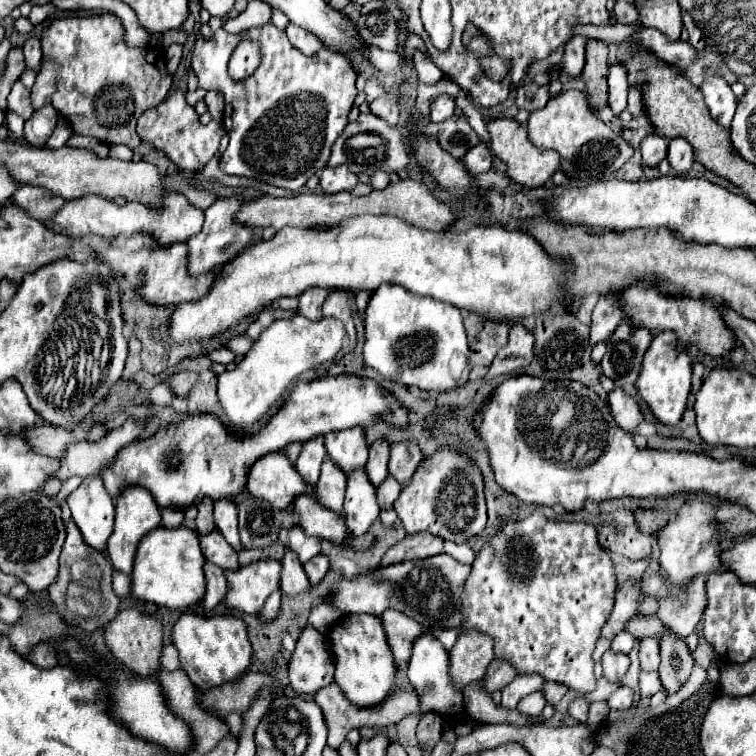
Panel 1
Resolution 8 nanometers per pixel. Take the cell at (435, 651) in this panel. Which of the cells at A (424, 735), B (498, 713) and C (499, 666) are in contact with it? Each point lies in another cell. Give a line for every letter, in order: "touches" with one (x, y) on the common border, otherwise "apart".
A: touches (434, 712)
B: touches (463, 701)
C: apart

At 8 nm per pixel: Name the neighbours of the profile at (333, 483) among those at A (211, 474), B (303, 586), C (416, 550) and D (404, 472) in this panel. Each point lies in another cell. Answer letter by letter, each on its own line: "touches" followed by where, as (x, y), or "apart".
A: apart
B: apart
C: apart
D: apart

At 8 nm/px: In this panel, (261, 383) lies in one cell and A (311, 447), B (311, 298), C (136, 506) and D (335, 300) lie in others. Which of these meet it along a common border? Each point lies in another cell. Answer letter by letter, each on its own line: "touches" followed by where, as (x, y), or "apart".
A: apart
B: touches (307, 317)
C: apart
D: touches (339, 321)

